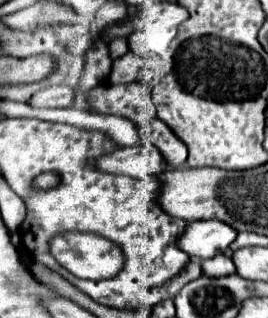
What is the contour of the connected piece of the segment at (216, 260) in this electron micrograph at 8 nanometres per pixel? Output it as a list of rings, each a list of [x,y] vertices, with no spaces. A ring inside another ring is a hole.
[[[224,253],[212,257],[212,259],[204,259],[202,261],[202,271],[204,275],[210,275],[210,277],[220,277],[220,275],[230,275],[234,273],[234,263],[230,257],[226,257]]]

